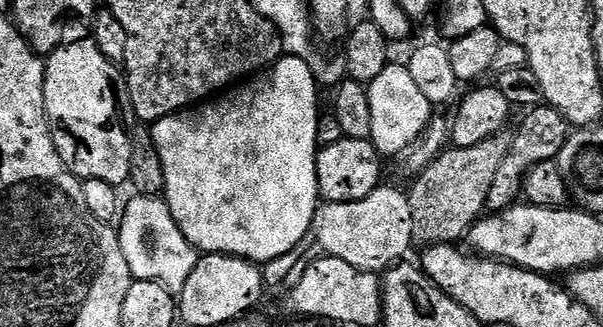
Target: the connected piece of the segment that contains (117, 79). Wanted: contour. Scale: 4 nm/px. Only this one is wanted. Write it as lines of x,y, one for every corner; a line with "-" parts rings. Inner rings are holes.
86,38
58,48
45,60
45,110
47,119
52,125
67,131
67,136
75,140
72,148
64,147
61,155
67,161
71,173
80,181
96,180
109,182
116,186
126,185
130,181
129,162
133,159
133,113
131,111
131,95
127,89
127,77
124,69
116,61
105,58
101,50
97,50
94,39

